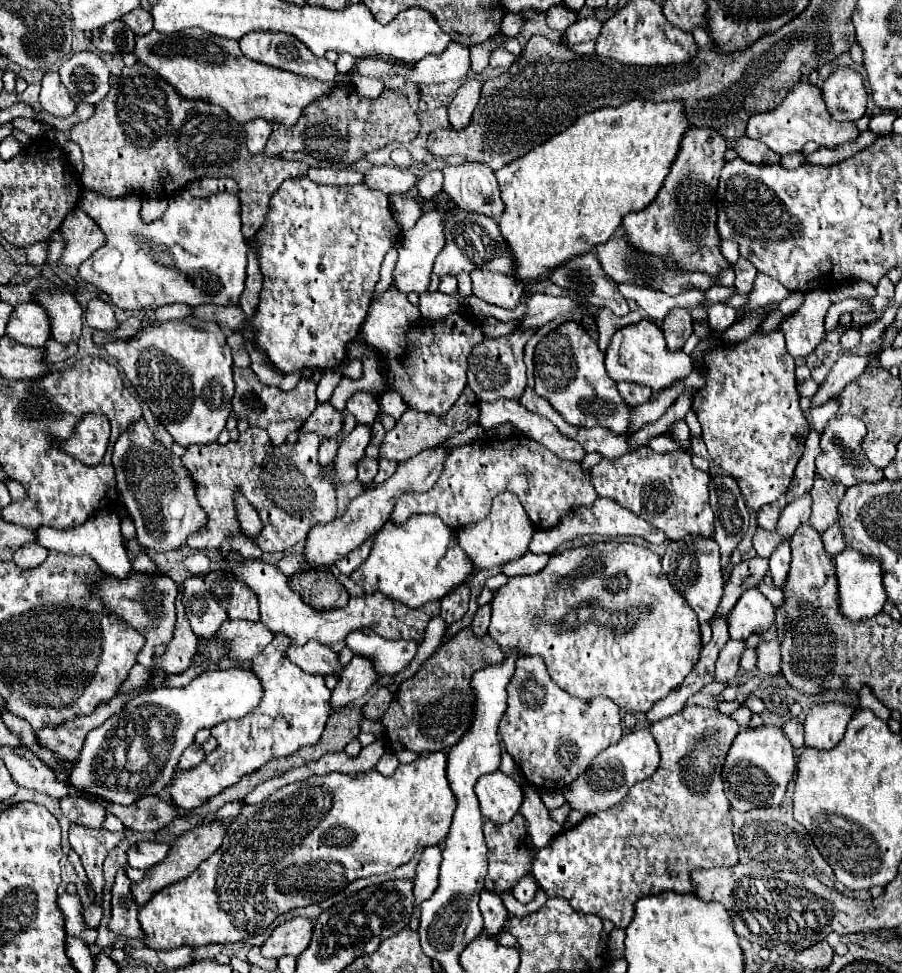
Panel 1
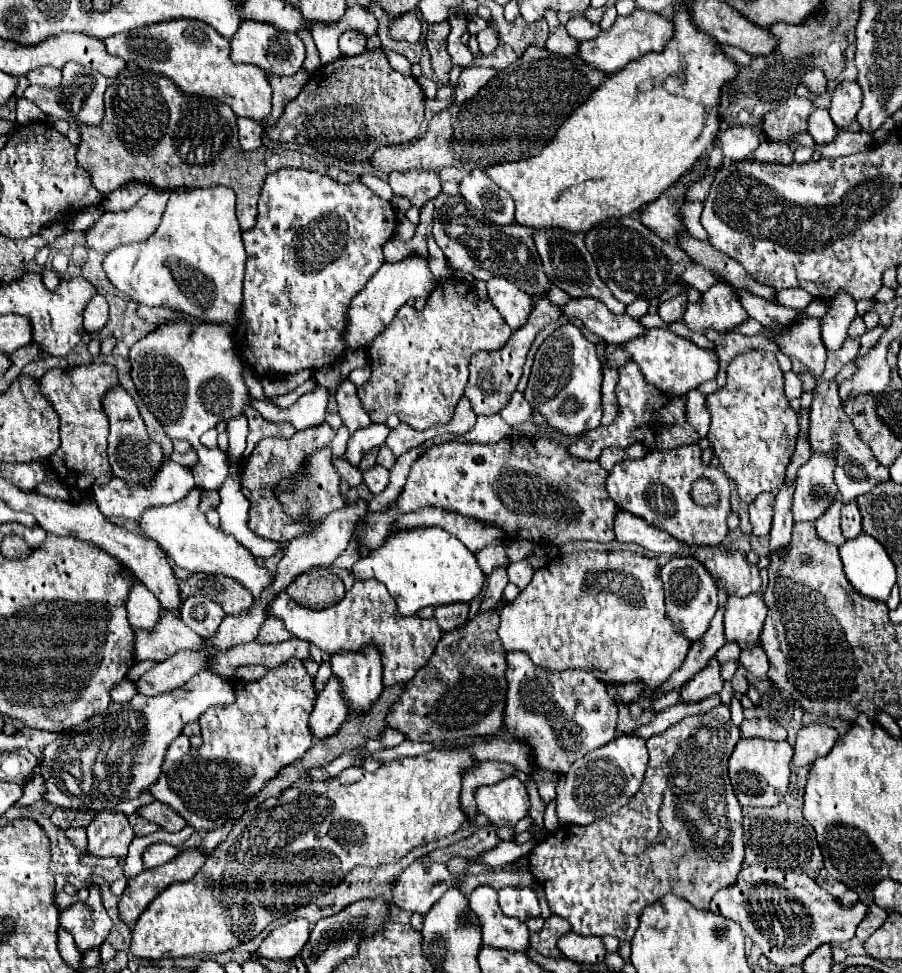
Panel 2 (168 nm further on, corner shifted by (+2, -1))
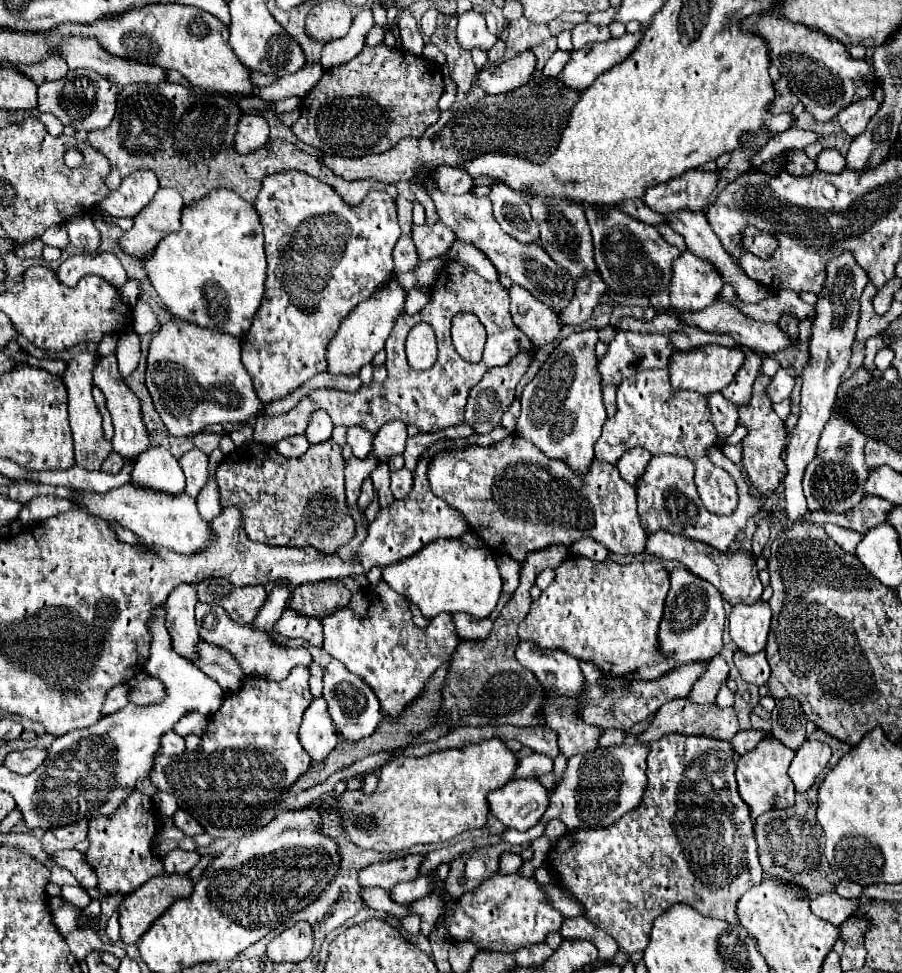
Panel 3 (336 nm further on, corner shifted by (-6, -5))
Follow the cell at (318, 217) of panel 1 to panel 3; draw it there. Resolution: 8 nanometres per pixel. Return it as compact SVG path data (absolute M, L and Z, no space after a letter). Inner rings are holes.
M296 169L264 177L256 211L264 227L268 271L260 309L242 339L242 363L252 377L258 397L270 403L288 395L310 377L328 371L328 343L336 335L342 319L392 277L392 249L400 237L400 227L394 199L388 193L370 191L360 205L350 207L332 187Z

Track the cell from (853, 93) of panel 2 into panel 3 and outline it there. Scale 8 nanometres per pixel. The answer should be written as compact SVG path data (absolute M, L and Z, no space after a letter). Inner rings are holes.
M874 97L856 99L856 103L850 103L848 107L844 107L838 113L838 121L850 137L856 137L866 129L868 121L876 113L876 109L878 109L878 101Z

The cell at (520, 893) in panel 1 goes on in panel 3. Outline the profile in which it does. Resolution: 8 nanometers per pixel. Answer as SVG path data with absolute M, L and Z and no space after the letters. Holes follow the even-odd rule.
M518 873L512 875L494 875L490 879L486 879L480 887L476 887L472 893L464 893L458 901L458 905L452 903L452 897L446 893L446 907L444 913L448 913L448 909L454 909L452 915L448 917L448 931L454 939L472 939L474 943L478 943L480 949L492 949L492 951L502 951L502 953L512 953L516 951L516 947L522 945L532 945L532 943L542 943L544 937L550 931L558 931L564 917L550 907L544 891L540 889L540 885L534 879L526 879L520 877Z

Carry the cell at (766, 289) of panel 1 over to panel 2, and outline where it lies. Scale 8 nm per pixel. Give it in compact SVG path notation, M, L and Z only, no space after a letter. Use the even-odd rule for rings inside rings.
M784 289L784 291L778 291L778 293L776 293L776 299L778 299L778 303L784 305L784 307L802 311L814 297L808 295L808 291L800 291L800 289Z

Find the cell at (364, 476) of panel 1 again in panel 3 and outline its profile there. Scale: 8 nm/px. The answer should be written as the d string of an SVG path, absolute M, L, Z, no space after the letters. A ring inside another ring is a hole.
M406 467L400 471L394 471L390 475L390 489L394 499L404 499L412 489L412 471L408 471Z

